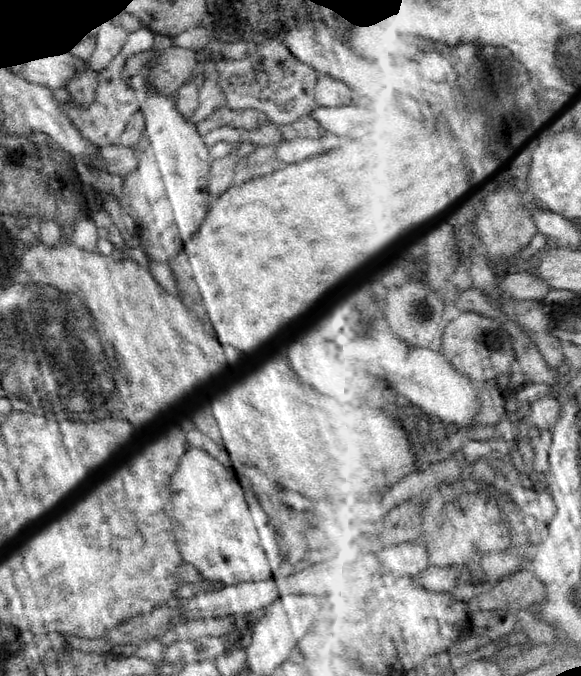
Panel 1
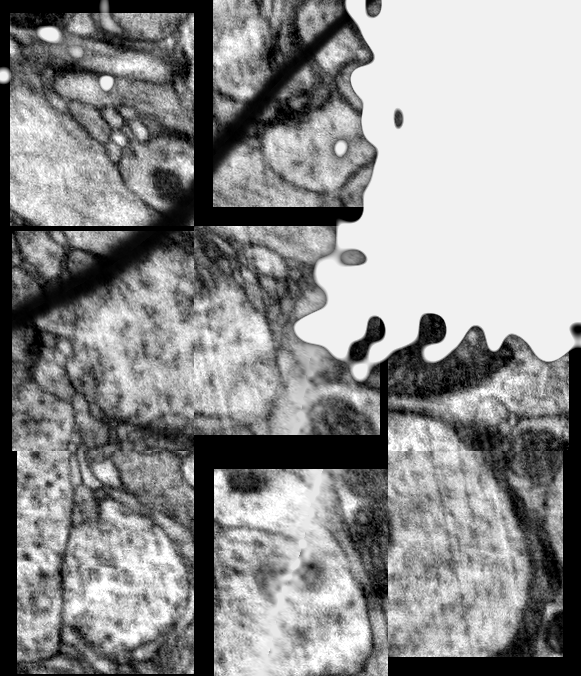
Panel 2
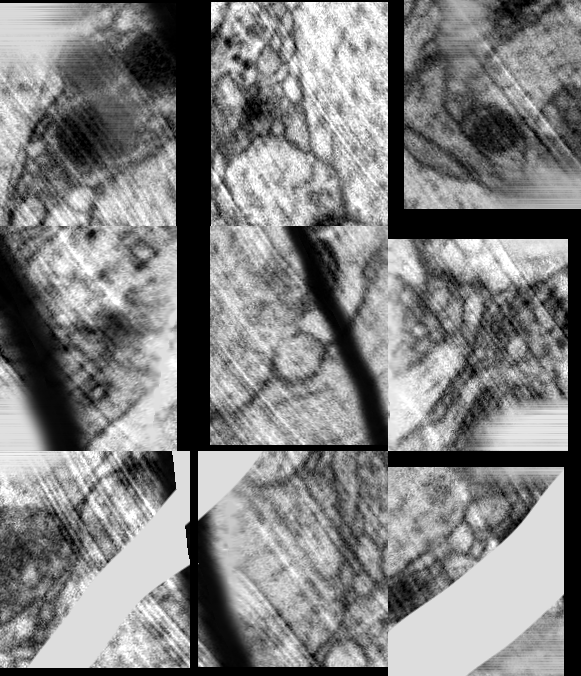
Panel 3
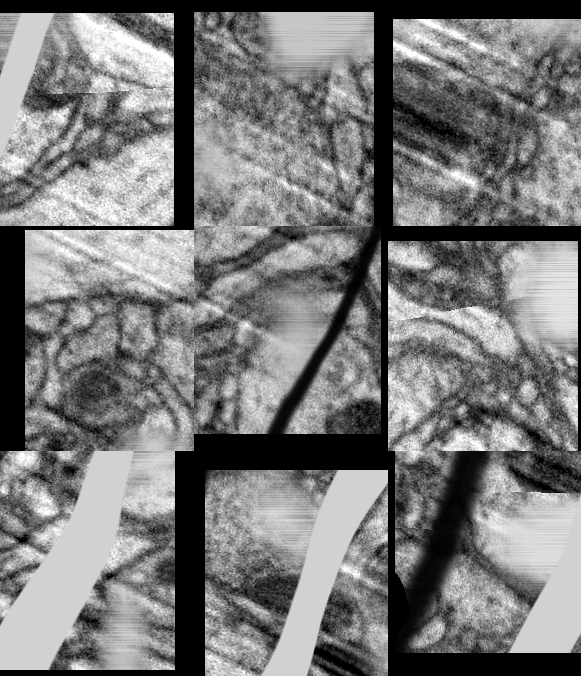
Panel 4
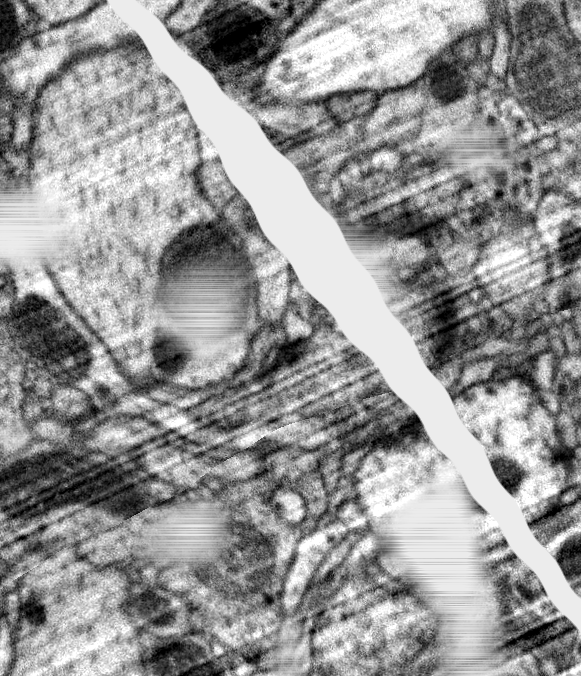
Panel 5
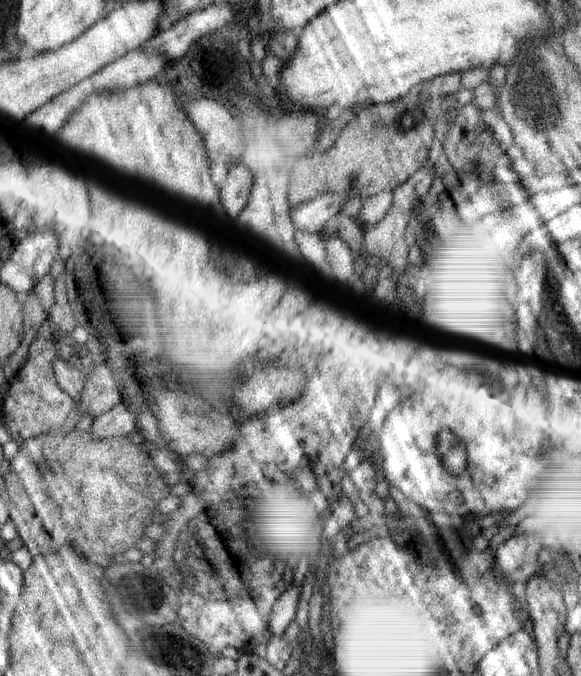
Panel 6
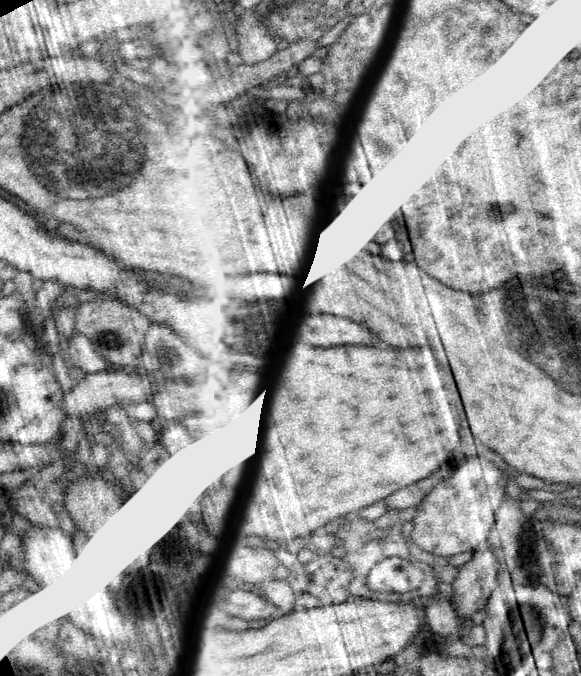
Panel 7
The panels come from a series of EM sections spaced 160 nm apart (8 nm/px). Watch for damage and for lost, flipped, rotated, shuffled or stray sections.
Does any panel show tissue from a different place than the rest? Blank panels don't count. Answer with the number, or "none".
2

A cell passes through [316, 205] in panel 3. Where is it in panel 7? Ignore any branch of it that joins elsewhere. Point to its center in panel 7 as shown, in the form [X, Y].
[456, 517]

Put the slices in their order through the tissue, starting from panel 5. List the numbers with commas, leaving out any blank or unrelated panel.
5, 6, 4, 1, 3, 7

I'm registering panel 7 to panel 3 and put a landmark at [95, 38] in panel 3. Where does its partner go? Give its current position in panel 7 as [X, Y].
[142, 655]

